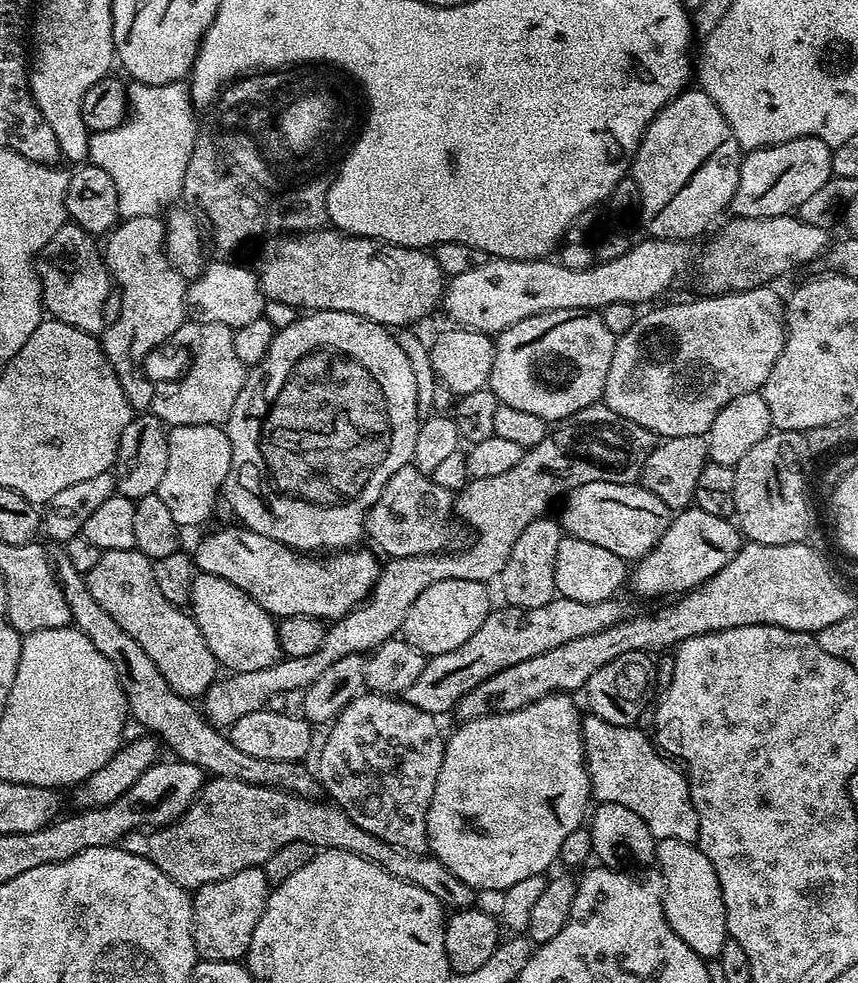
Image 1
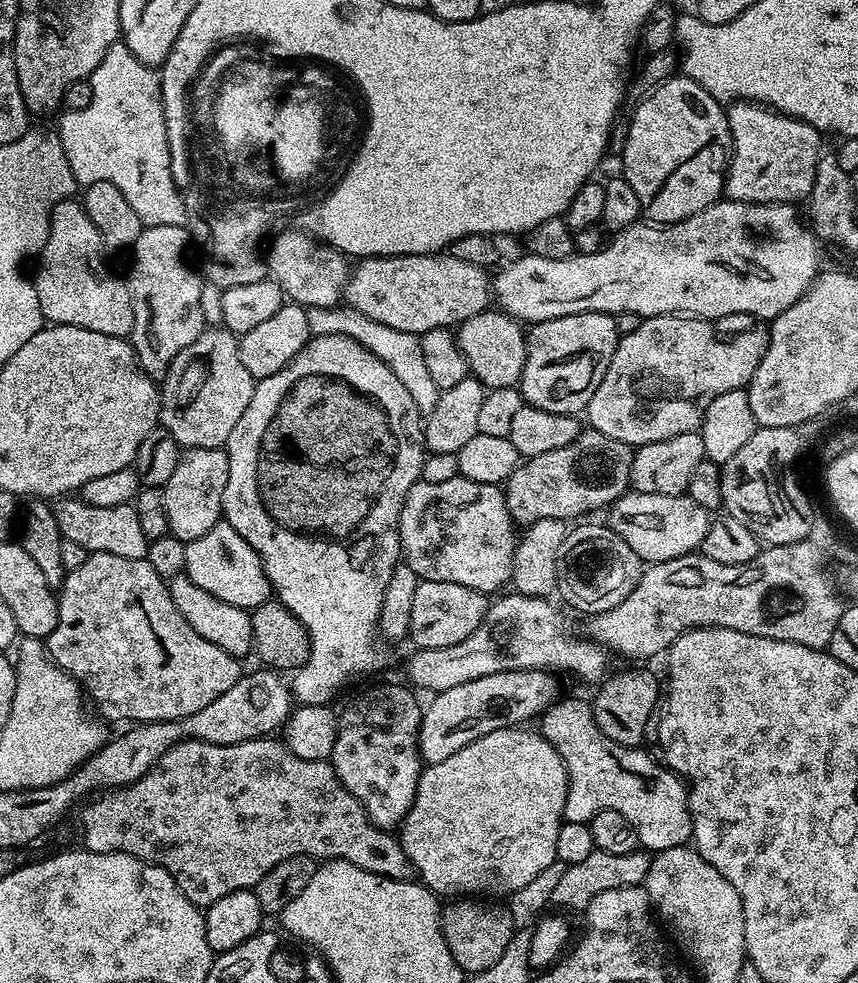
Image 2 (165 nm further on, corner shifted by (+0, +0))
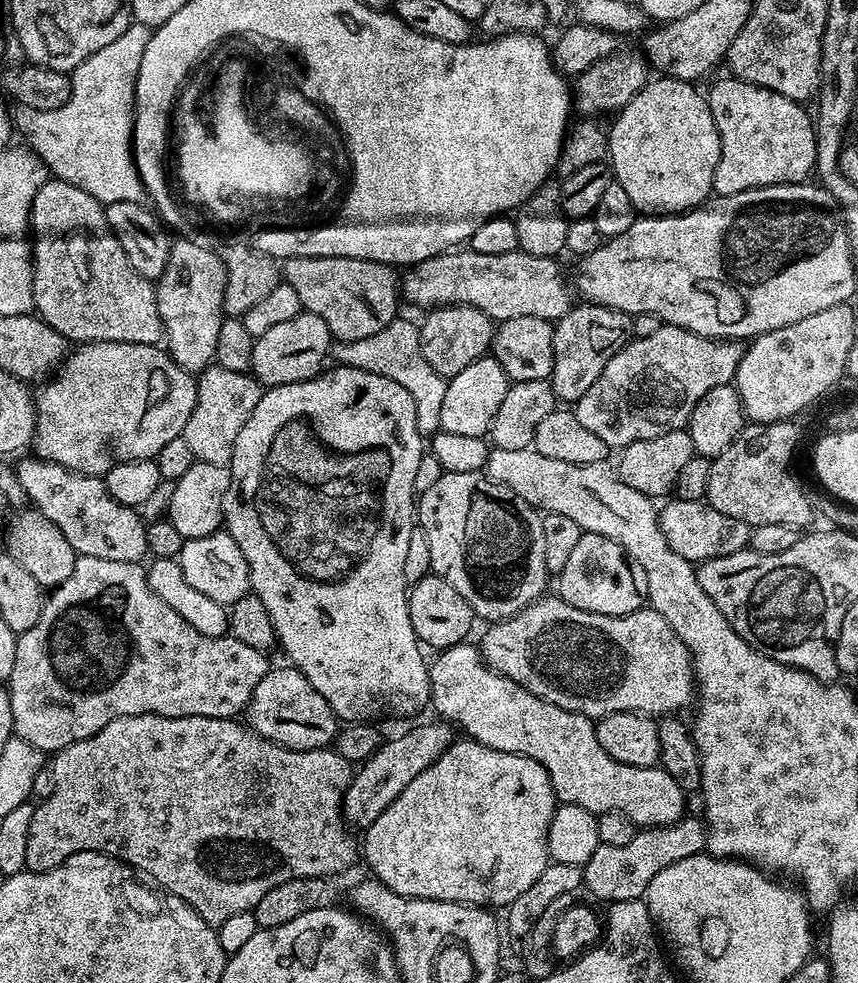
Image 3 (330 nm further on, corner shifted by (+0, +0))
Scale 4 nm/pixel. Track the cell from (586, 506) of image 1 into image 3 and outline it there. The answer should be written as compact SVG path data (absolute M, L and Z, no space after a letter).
M669 499L665 508L659 509L660 529L666 534L666 542L670 542L672 549L682 558L693 562L713 560L719 556L729 556L735 552L745 551L750 544L750 526L738 518L730 518L730 514L722 514L722 510L714 510L704 500L677 500Z

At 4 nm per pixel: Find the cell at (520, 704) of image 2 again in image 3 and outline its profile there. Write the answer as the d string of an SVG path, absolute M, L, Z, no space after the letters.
M447 722L424 724L421 728L412 728L401 734L397 740L381 743L370 759L363 761L355 769L348 788L344 791L344 822L352 830L368 828L406 790L406 786L426 770L454 742L453 725Z

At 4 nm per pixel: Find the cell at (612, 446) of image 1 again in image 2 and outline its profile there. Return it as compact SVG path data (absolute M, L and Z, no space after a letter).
M588 428L570 446L527 457L503 485L513 519L524 526L542 518L572 522L587 517L584 515L595 508L607 509L629 491L633 451L633 445L618 438L606 438L606 434Z

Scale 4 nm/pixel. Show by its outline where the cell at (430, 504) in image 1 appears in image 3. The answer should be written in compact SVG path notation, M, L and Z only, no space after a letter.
M483 471L471 472L470 474L445 472L442 478L438 478L438 482L434 482L434 486L430 486L430 490L419 493L418 527L424 531L426 538L430 541L430 566L432 572L442 577L446 582L450 582L450 586L454 586L454 590L458 590L458 594L462 594L462 598L466 598L466 602L472 607L473 617L480 619L481 616L482 619L488 620L487 622L508 620L545 595L546 589L544 587L548 584L550 573L546 562L546 534L544 533L544 522L541 513L532 508L530 502L526 502L521 496L514 494L514 490L489 480Z

